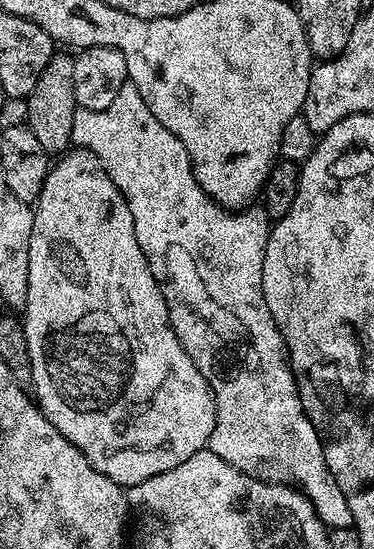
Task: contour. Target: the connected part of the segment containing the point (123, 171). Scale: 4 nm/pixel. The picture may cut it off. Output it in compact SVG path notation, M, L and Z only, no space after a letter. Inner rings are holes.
M130 80L121 92L117 92L109 108L75 111L71 140L76 147L94 154L96 162L125 196L133 212L137 244L141 244L141 252L145 252L145 260L167 301L169 320L177 332L177 340L181 340L185 352L189 352L193 364L197 364L215 395L215 427L206 449L250 478L298 490L311 501L319 519L331 530L354 526L355 512L351 503L345 500L343 488L333 480L333 472L325 460L323 441L301 404L299 385L295 383L295 373L287 360L287 345L265 304L261 272L265 264L265 244L272 228L266 210L259 204L236 211L218 206L203 191L201 184L197 184L185 144L149 112L149 104L145 104L141 92Z

